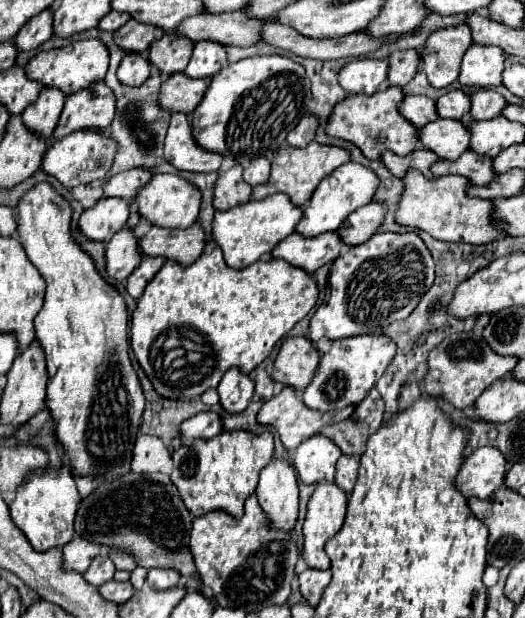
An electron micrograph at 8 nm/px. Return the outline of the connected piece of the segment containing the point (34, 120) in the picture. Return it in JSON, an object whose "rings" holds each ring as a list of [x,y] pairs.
{"rings":[[[42,89],[40,97],[22,113],[24,125],[42,139],[48,139],[58,123],[58,117],[64,107],[64,95],[56,89]]]}

